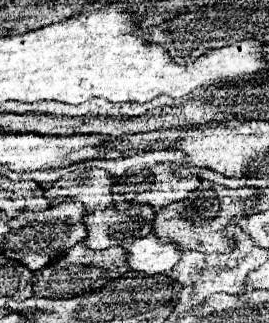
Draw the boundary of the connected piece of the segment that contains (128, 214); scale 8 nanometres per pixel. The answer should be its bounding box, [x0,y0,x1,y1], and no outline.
[83,204,153,250]

